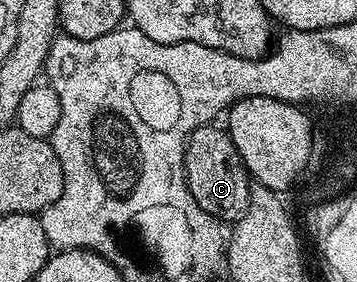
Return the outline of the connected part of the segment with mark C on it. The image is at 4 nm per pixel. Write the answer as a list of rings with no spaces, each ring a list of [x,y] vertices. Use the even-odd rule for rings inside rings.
[[[207,125],[195,129],[186,139],[182,168],[186,170],[188,189],[192,197],[196,197],[196,205],[200,205],[204,213],[219,221],[236,221],[248,209],[252,186],[250,173],[242,163],[236,145],[223,128],[221,131],[218,125]]]

